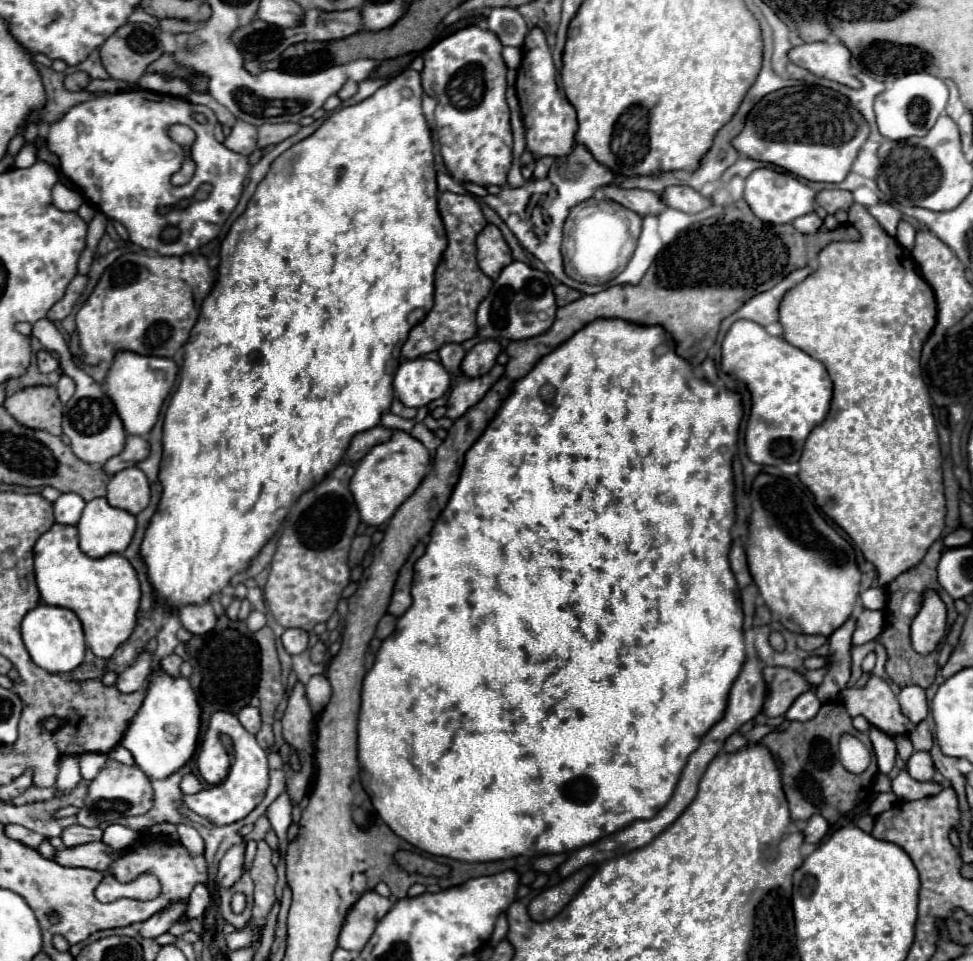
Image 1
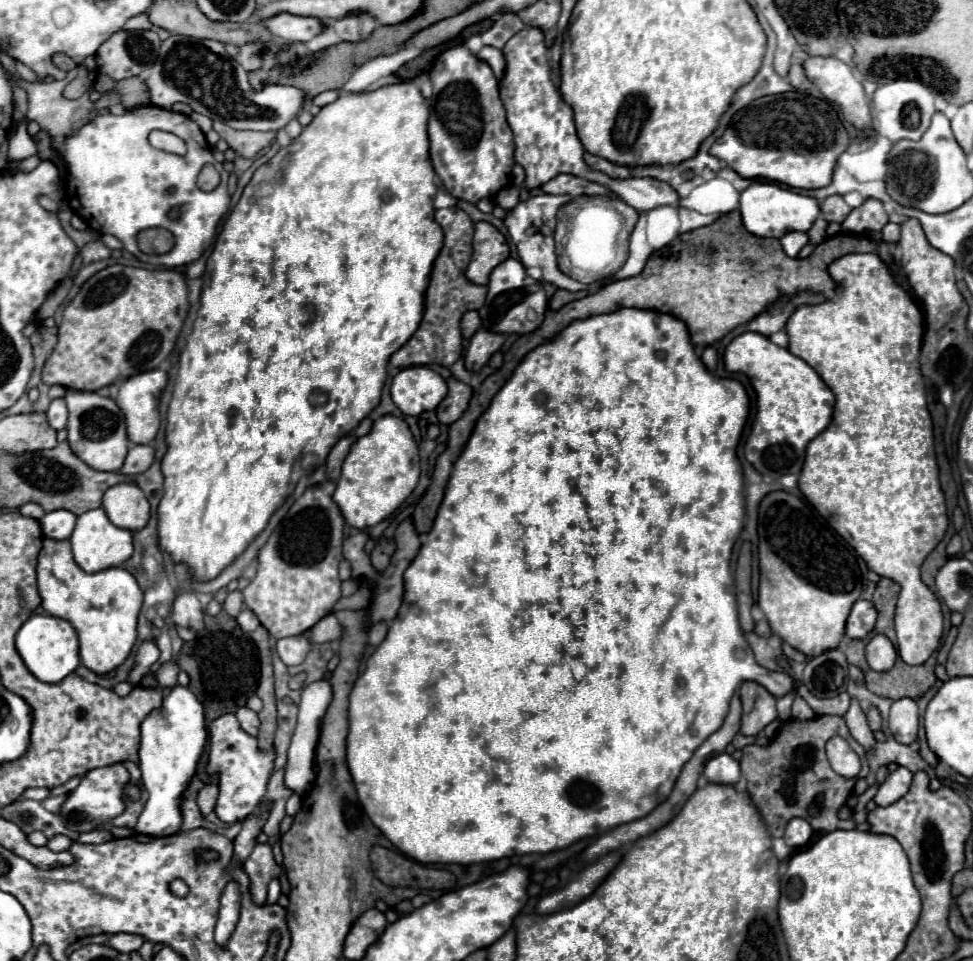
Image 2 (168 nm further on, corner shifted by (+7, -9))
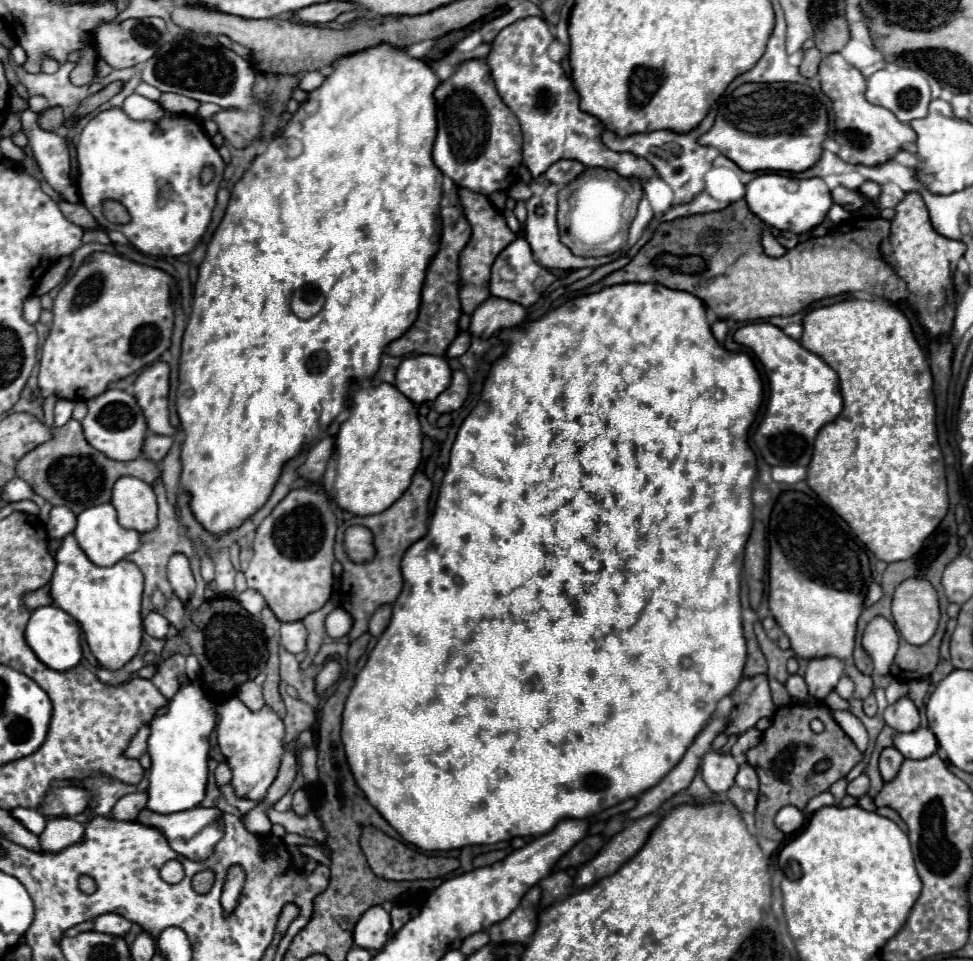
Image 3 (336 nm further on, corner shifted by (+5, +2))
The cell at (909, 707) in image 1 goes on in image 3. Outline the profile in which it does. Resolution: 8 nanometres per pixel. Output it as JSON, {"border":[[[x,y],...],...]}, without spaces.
{"border":[[[907,696],[887,706],[883,712],[883,720],[897,732],[913,732],[919,728],[919,712]]]}

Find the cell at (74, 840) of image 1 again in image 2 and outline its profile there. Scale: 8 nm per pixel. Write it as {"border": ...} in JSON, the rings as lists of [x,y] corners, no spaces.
{"border":[[[91,831],[91,833],[81,833],[77,843],[105,843],[111,839],[113,835],[109,831]]]}

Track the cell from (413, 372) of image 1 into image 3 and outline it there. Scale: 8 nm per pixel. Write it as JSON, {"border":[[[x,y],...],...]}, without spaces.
{"border":[[[409,356],[397,368],[395,386],[415,404],[435,400],[451,382],[451,368],[443,356]]]}

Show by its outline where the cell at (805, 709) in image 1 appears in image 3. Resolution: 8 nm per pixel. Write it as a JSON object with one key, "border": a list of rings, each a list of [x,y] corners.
{"border":[[[791,674],[789,678],[787,678],[787,682],[785,682],[785,688],[787,688],[787,692],[793,696],[793,698],[797,698],[797,700],[805,700],[809,694],[807,694],[807,684],[805,684],[805,680],[799,676],[799,674]]]}

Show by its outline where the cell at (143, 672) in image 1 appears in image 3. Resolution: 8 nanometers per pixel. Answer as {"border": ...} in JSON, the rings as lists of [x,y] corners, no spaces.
{"border":[[[149,612],[143,620],[143,626],[145,626],[145,632],[155,636],[155,638],[165,638],[167,636],[167,630],[169,630],[169,622],[165,616],[161,616],[159,612]]]}

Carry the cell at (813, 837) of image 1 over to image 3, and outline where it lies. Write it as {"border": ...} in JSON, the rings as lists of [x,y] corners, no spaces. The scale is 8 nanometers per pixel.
{"border":[[[793,806],[781,808],[781,810],[777,812],[777,816],[775,816],[775,826],[777,826],[781,832],[785,832],[785,834],[791,834],[791,832],[799,830],[799,828],[803,826],[803,822],[805,822],[803,812],[801,812],[799,808],[793,808]]]}

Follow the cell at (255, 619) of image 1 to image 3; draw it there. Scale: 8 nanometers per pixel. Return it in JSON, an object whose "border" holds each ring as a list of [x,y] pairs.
{"border":[[[245,590],[239,594],[237,598],[241,602],[241,606],[249,612],[249,614],[259,614],[265,608],[265,598],[257,592],[257,590]]]}

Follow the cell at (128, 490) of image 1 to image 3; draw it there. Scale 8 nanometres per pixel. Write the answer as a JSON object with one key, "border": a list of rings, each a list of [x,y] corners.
{"border":[[[131,476],[117,480],[111,504],[115,506],[123,528],[131,528],[141,534],[157,528],[157,498],[147,482]]]}

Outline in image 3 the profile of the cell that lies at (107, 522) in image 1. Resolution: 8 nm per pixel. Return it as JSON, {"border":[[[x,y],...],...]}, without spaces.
{"border":[[[99,504],[81,512],[77,518],[77,528],[73,536],[81,546],[81,550],[87,554],[87,558],[97,566],[113,566],[115,562],[123,560],[127,554],[135,552],[141,544],[139,534],[135,530],[121,528],[121,524],[117,522],[117,512],[111,504]]]}

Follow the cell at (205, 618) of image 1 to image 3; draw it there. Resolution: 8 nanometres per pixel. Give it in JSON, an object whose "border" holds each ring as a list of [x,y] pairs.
{"border":[[[173,554],[167,564],[167,578],[181,602],[187,602],[195,592],[195,578],[189,568],[189,558],[185,554]]]}

